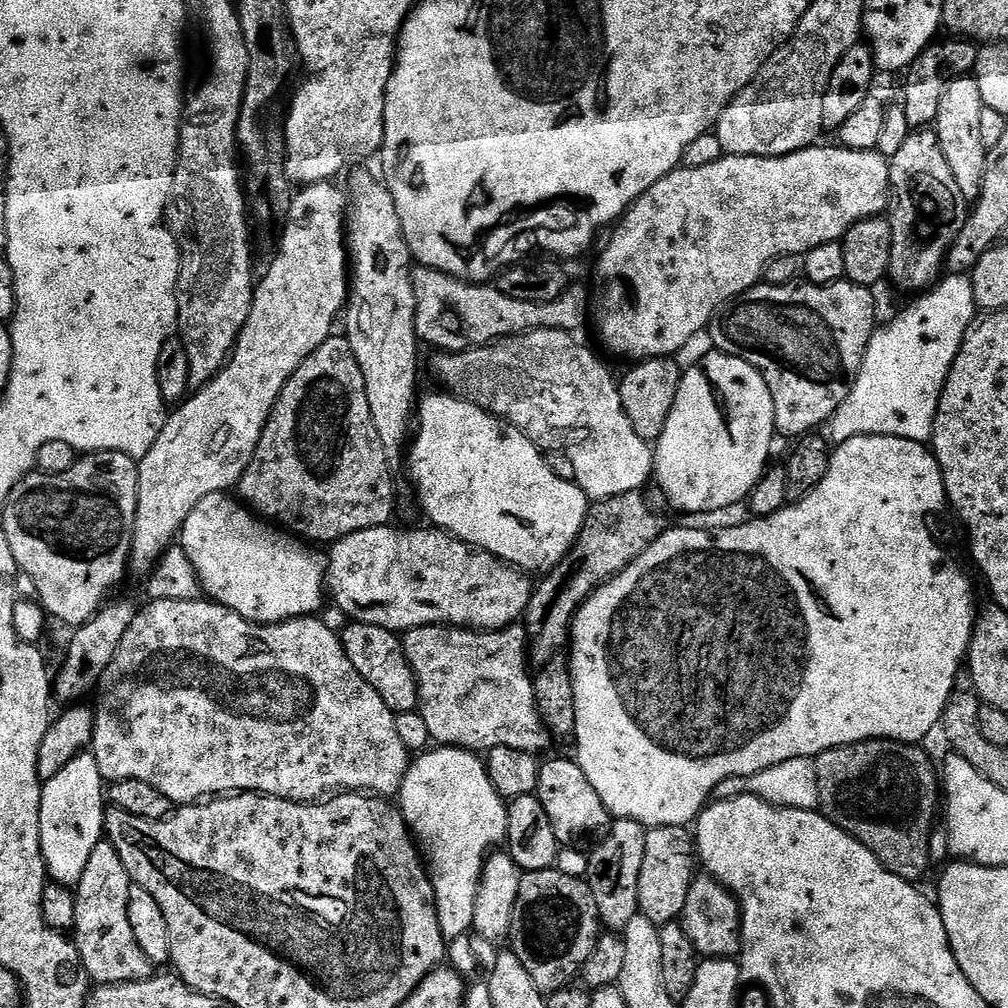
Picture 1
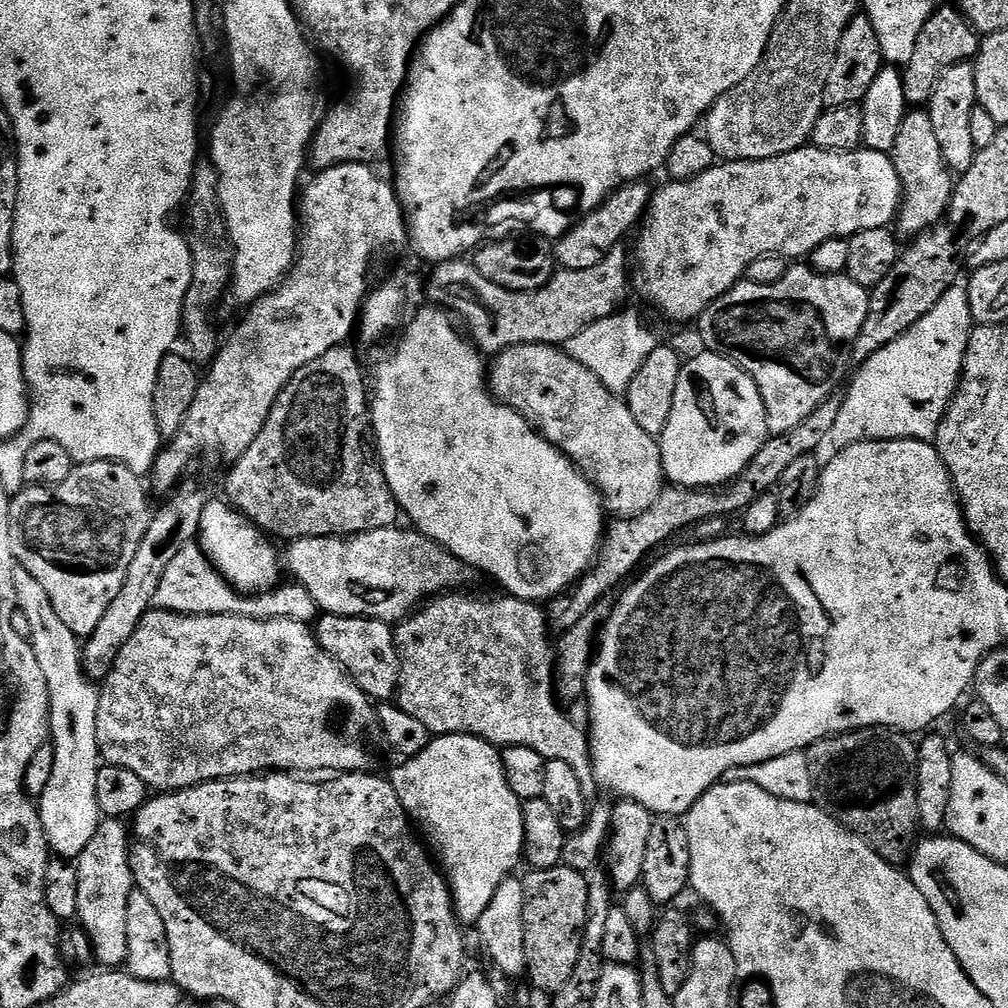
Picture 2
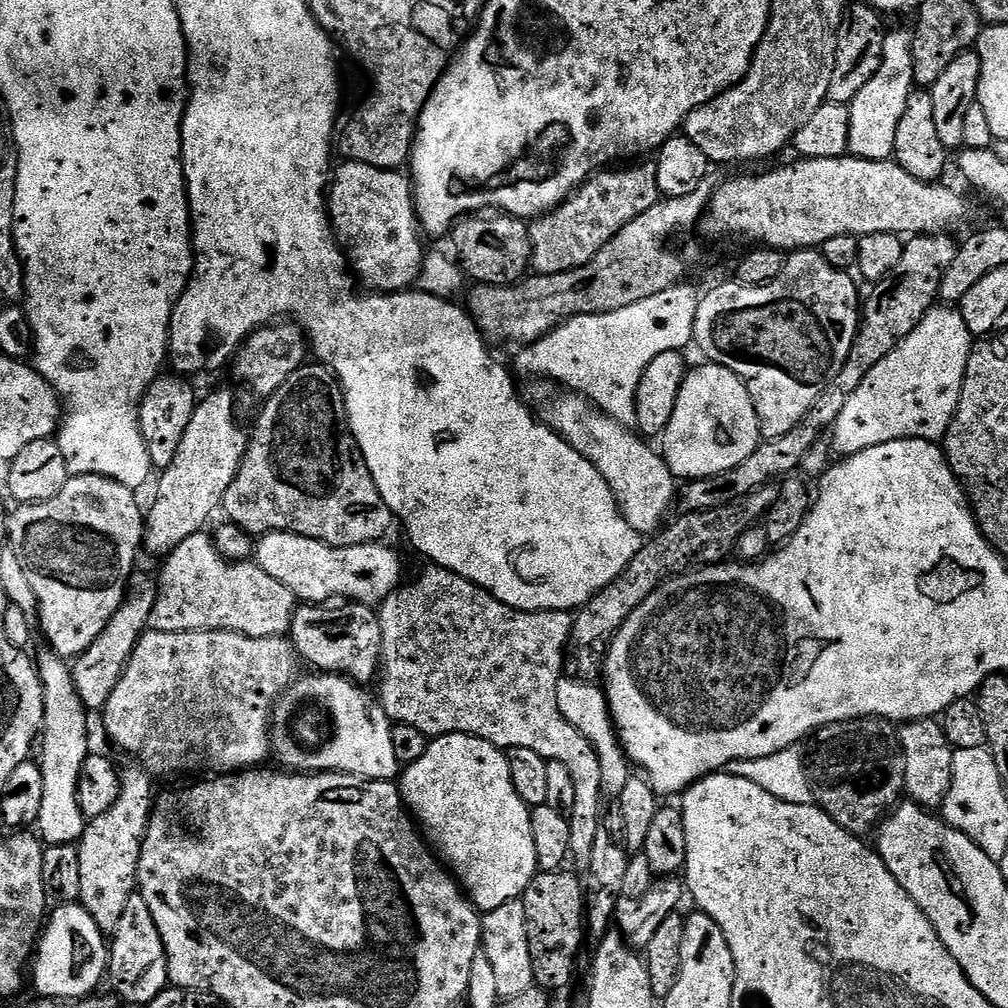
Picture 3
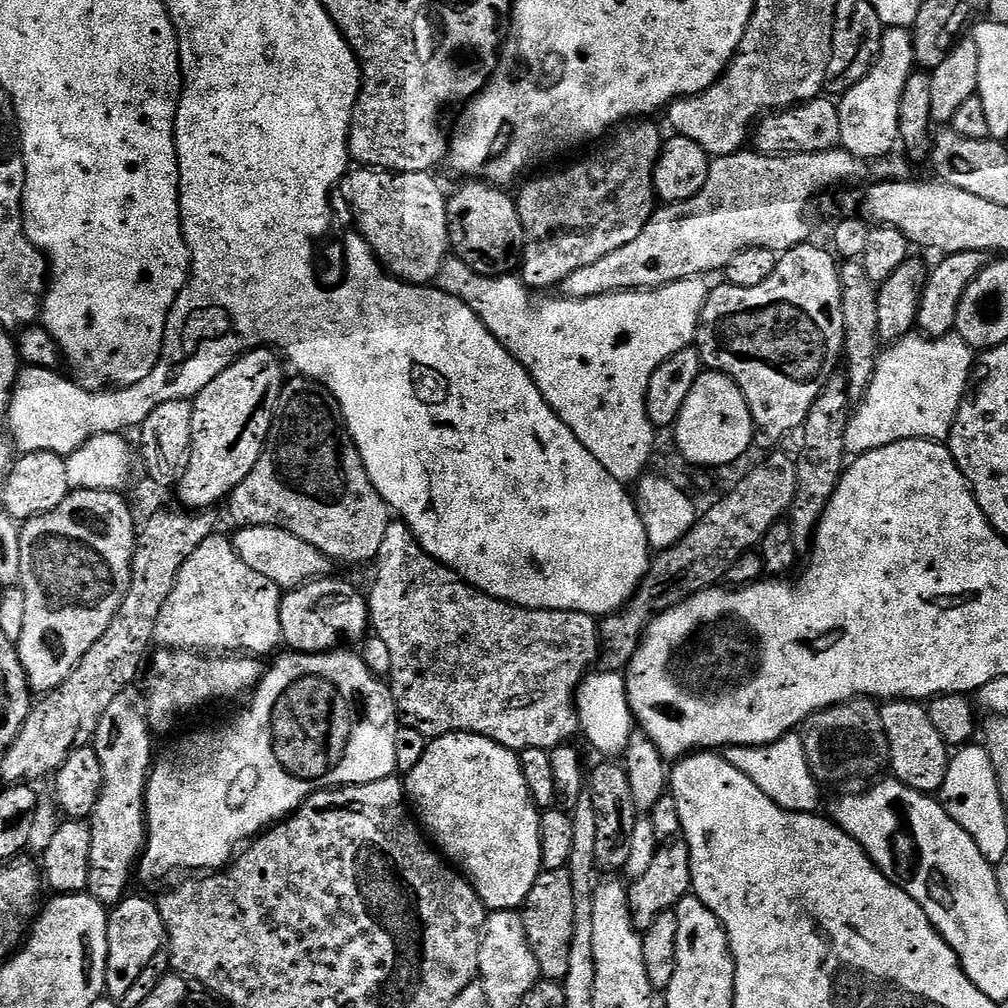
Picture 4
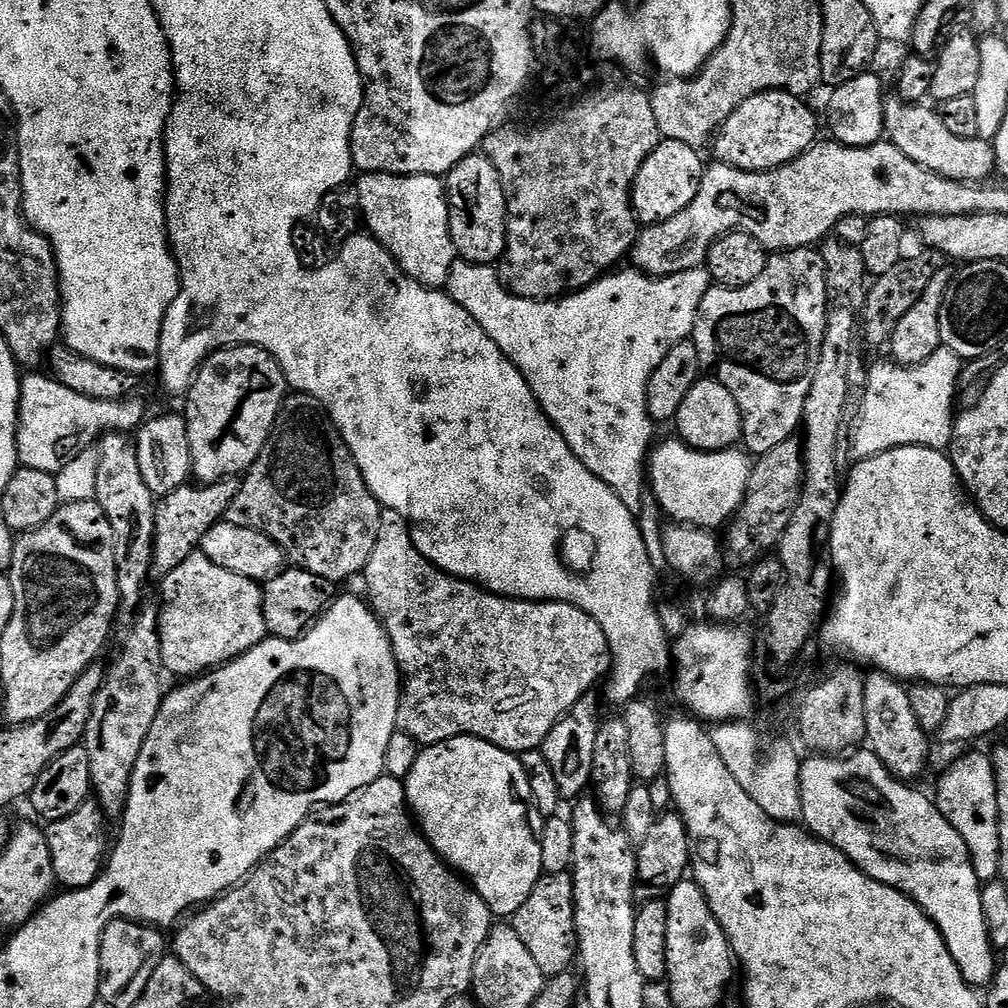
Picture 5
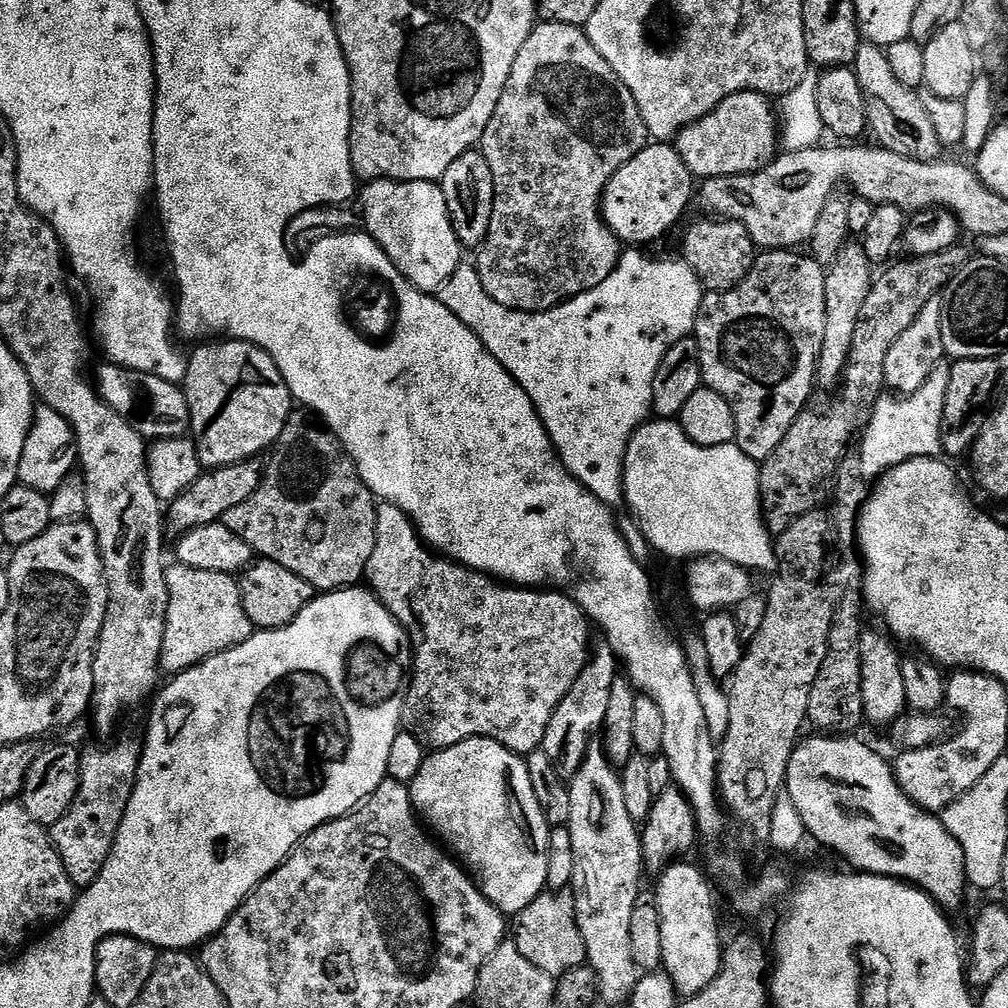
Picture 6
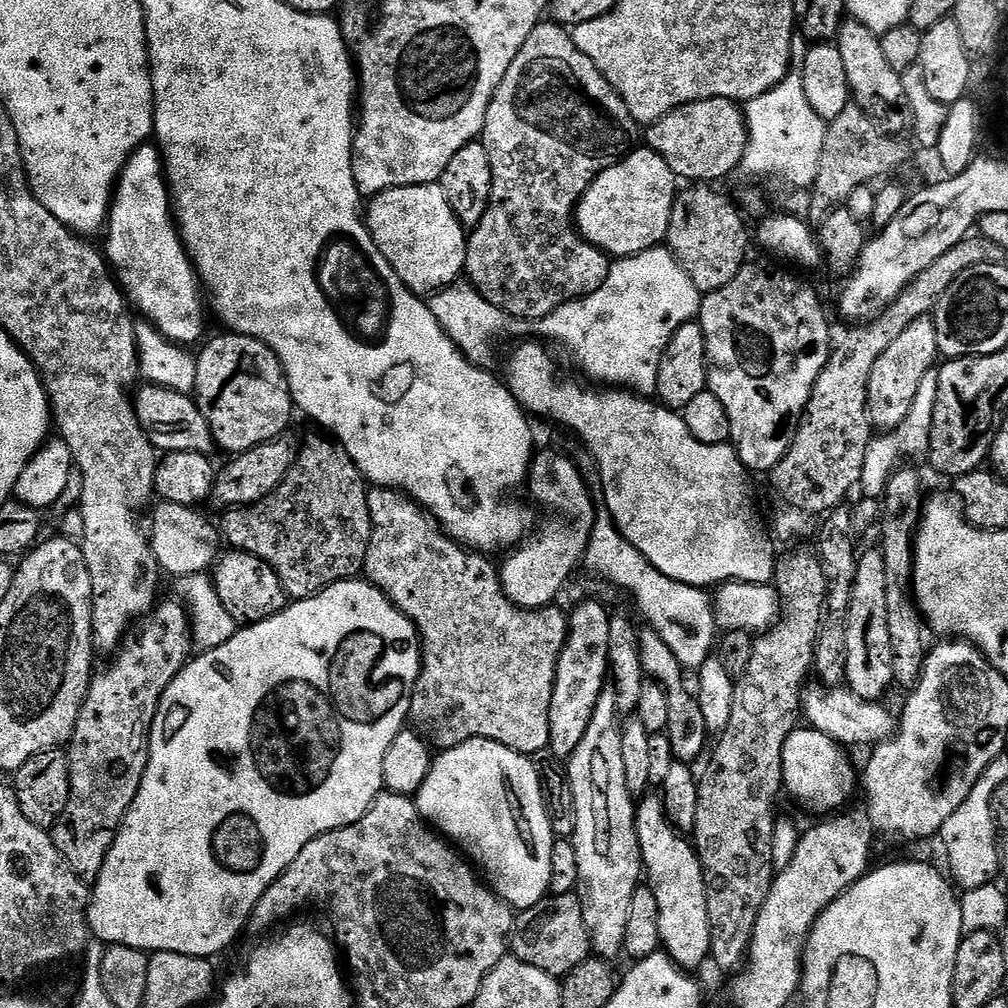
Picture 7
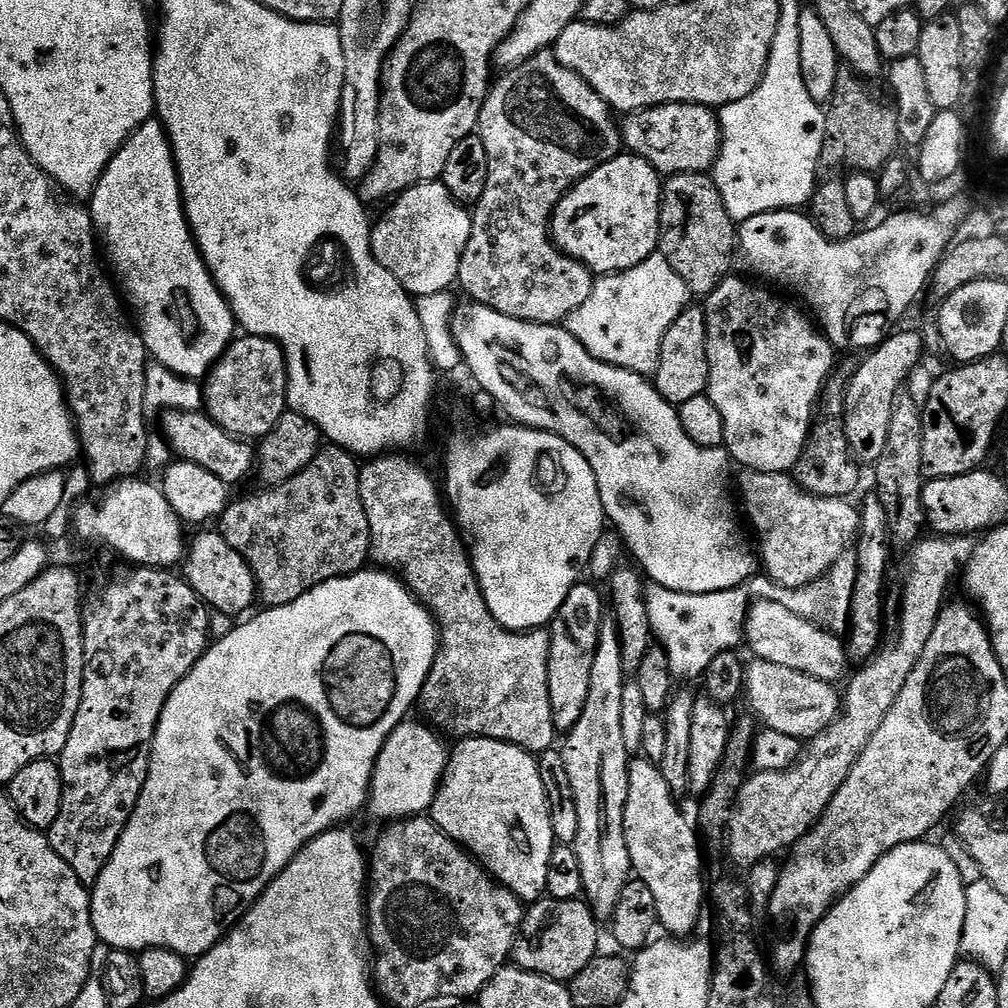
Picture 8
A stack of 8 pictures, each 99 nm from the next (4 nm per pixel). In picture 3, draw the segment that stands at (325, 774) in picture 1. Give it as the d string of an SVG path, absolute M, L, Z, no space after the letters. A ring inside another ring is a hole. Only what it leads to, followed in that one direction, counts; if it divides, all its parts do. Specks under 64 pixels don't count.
M200 629L197 632L157 632L148 630L137 644L125 667L121 680L110 694L102 709L104 728L108 736L124 752L137 756L139 763L147 768L153 777L168 776L171 772L208 772L212 774L232 774L237 770L252 770L272 752L272 711L277 701L287 691L289 684L297 679L298 657L291 639L283 635L274 637L248 637L246 634L232 632L230 629Z

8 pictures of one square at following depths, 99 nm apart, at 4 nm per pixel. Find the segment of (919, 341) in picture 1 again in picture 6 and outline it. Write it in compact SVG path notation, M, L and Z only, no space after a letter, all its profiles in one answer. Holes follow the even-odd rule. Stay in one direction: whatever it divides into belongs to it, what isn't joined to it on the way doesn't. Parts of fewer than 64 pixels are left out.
M947 367L934 369L921 388L904 395L884 394L871 405L868 422L862 429L860 440L860 473L865 478L879 478L894 466L910 458L939 457L944 447L940 441L942 410L946 402L948 385Z

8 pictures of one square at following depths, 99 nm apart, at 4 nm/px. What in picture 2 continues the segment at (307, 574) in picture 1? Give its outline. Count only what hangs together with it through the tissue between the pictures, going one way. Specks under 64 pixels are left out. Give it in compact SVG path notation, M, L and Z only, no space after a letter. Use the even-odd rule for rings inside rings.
M209 499L202 510L198 544L208 557L209 563L237 593L255 594L277 587L280 572L282 576L282 556L281 553L280 556L276 553L276 548L272 545L275 543L231 504L220 500Z

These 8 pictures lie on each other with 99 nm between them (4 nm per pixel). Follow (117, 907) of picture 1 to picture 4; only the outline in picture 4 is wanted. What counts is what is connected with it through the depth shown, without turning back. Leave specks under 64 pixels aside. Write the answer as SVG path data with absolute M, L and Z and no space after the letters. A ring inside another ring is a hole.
M127 690L118 694L110 703L106 712L98 722L98 730L94 737L94 747L98 754L98 762L102 762L102 790L98 794L98 802L94 806L88 829L90 830L90 878L87 895L105 906L115 906L124 899L129 891L128 883L134 880L134 869L137 867L144 841L146 839L146 821L144 819L144 799L148 785L148 773L152 771L152 736L146 715L146 700L135 690Z

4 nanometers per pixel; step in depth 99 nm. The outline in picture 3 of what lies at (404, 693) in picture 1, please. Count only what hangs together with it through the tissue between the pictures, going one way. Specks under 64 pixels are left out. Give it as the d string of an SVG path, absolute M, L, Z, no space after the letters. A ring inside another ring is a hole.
M325 602L322 604L301 603L295 609L290 631L292 647L301 661L313 664L315 671L320 674L335 674L345 676L354 684L371 685L371 680L377 679L382 668L384 643L382 642L382 626L377 609L371 604L355 602Z

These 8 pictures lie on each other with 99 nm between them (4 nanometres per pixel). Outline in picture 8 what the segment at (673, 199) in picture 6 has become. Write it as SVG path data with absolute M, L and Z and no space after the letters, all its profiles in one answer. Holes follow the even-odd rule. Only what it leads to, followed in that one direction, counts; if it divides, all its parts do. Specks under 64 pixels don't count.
M621 154L584 176L560 199L552 215L552 242L594 274L625 272L650 258L660 246L662 177L641 156Z

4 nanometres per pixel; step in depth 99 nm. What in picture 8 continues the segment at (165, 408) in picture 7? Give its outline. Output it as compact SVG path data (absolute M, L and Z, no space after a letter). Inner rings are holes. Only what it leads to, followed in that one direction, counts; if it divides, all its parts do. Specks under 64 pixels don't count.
M169 408L161 416L164 416L160 420L160 428L164 431L163 439L177 457L203 466L205 470L210 470L210 474L218 474L218 478L222 478L222 482L230 486L242 483L251 472L253 475L257 471L257 449L249 441L239 436L231 436L203 411L187 412Z

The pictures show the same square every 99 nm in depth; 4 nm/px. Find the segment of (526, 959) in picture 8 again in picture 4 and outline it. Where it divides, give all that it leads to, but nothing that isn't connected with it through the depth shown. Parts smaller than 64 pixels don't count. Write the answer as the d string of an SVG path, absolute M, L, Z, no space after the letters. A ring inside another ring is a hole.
M567 868L541 871L523 902L522 915L526 938L530 942L530 950L534 950L541 977L564 981L570 970L570 946L574 942L574 882Z

